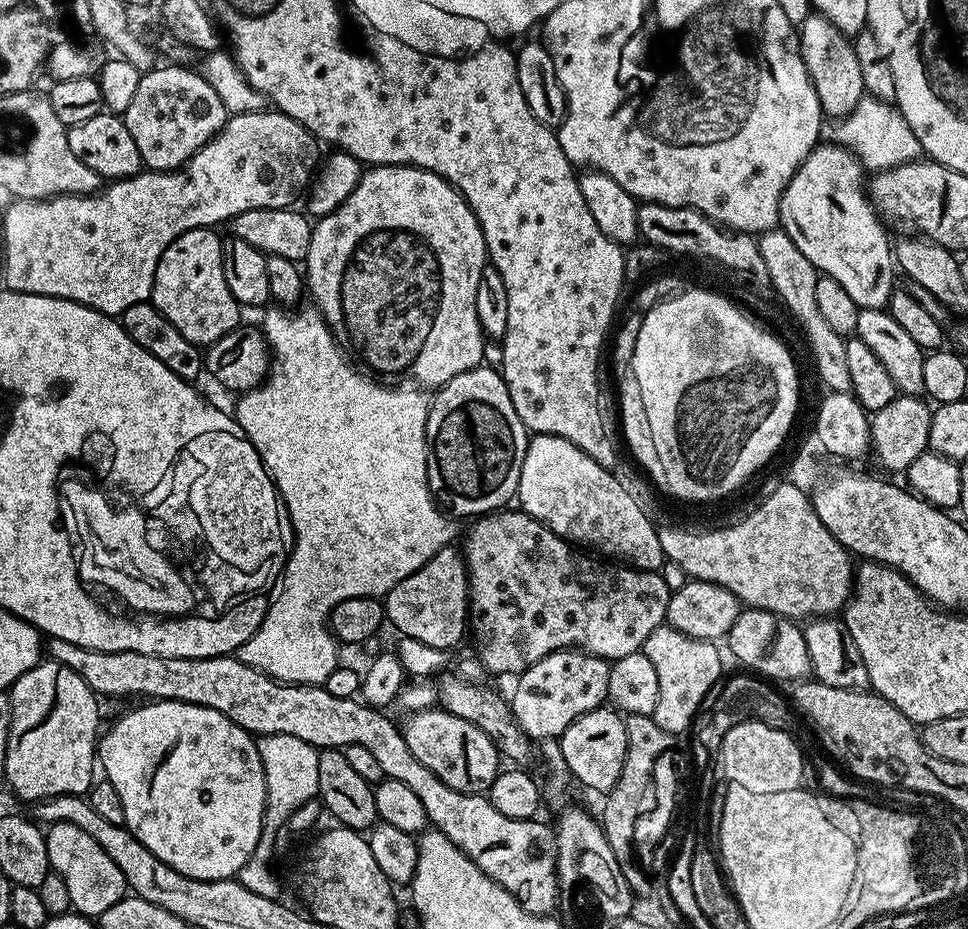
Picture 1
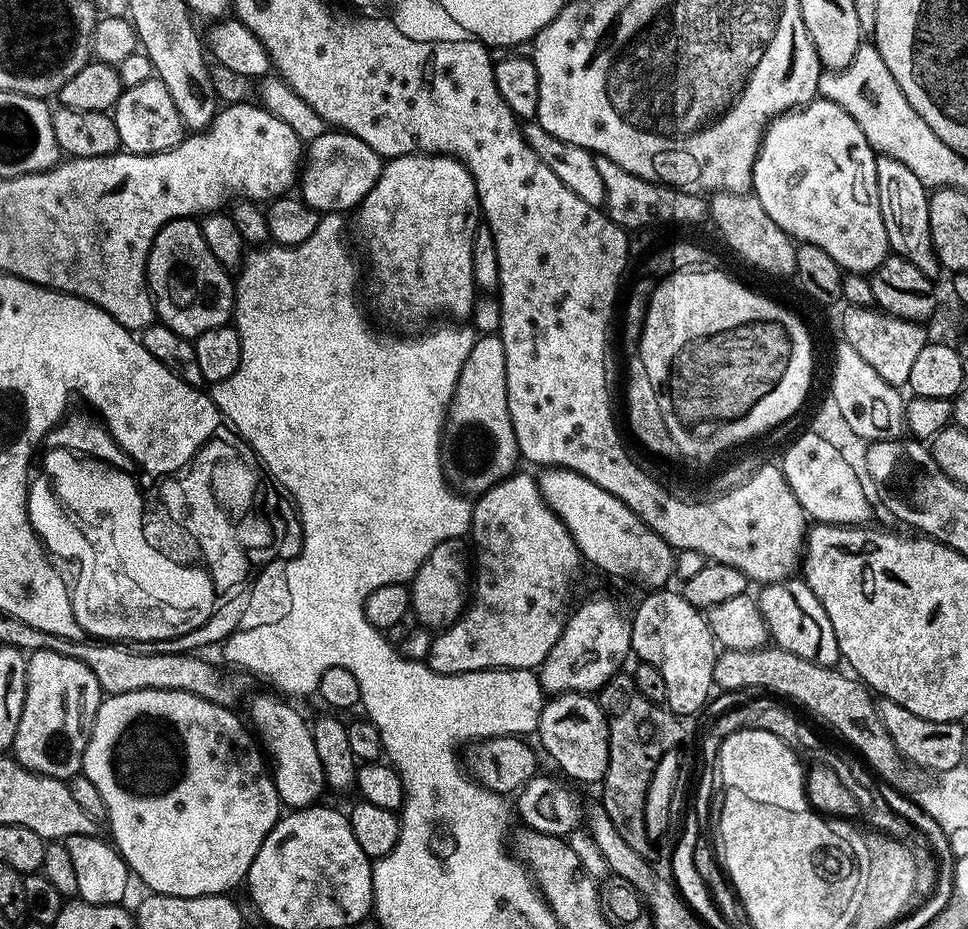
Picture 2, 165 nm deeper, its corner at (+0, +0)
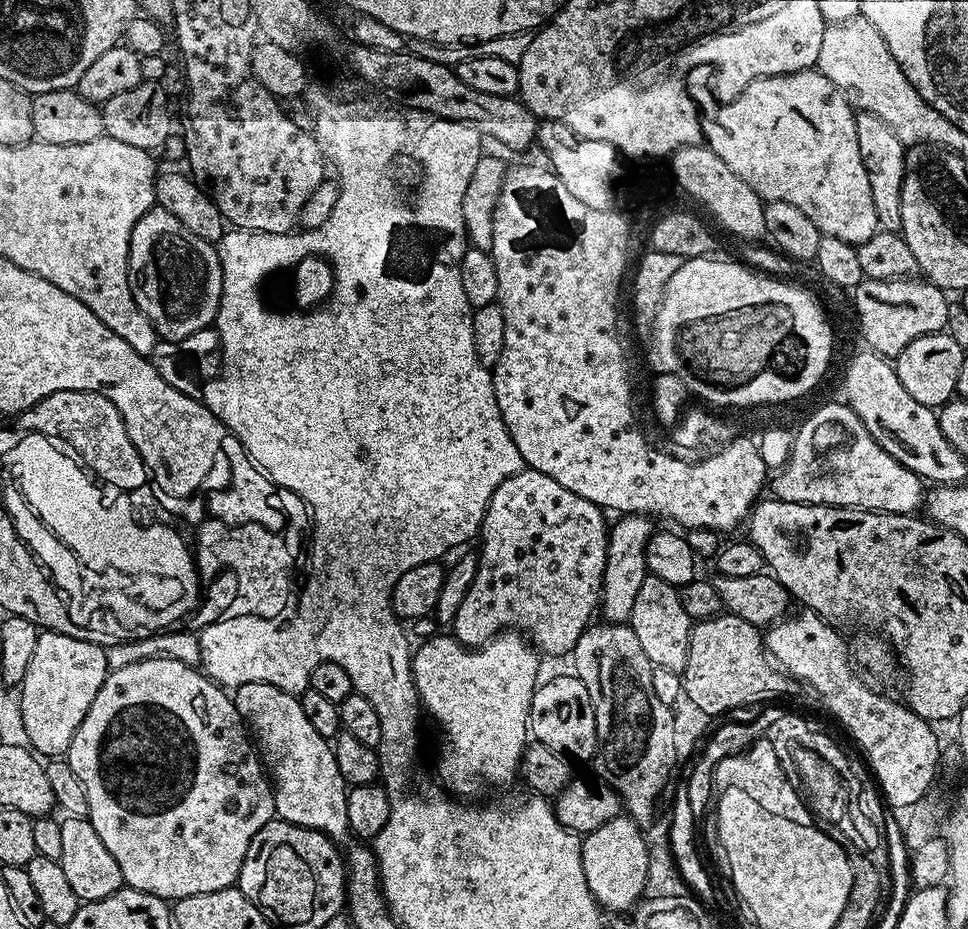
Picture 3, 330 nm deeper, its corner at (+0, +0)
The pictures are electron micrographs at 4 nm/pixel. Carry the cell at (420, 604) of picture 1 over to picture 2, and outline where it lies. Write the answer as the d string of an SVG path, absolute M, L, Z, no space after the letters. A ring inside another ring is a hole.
M447 539L446 542L440 542L427 555L426 562L419 567L415 575L412 577L409 585L409 603L413 614L423 624L423 627L436 630L443 629L458 620L463 613L466 604L466 588L464 586L470 582L470 550L467 543L462 539Z

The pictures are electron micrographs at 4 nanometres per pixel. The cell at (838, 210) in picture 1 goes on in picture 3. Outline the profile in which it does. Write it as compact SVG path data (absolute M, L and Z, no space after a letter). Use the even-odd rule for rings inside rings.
M809 70L789 76L763 76L746 86L733 100L721 103L716 120L728 135L728 145L722 155L729 166L767 202L790 202L798 206L814 226L825 236L842 238L842 242L859 245L878 231L874 198L870 194L870 178L862 166L858 146L856 117L849 97L821 72Z

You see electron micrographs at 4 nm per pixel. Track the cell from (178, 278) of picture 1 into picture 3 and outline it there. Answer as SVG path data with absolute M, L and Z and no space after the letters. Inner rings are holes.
M154 206L134 226L130 234L128 271L132 277L138 306L152 319L157 337L182 342L190 334L209 327L215 321L222 298L222 266L220 253L213 245L190 234L175 214L163 206Z

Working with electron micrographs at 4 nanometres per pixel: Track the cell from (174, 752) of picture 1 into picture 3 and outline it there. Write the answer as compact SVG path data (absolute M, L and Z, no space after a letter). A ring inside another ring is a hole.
M152 657L109 671L102 690L98 690L94 702L90 702L90 710L86 710L86 718L82 718L82 726L78 726L70 742L66 759L74 774L78 774L82 786L86 786L86 818L94 830L98 830L98 838L102 838L106 850L114 854L114 862L118 862L118 870L122 870L124 884L169 902L233 887L239 881L242 862L246 858L246 850L250 850L250 842L254 842L254 834L258 834L258 830L262 830L262 826L276 816L276 793L270 783L269 773L254 747L253 737L244 719L238 714L235 699L215 680L208 679L199 667L184 665L170 658Z

